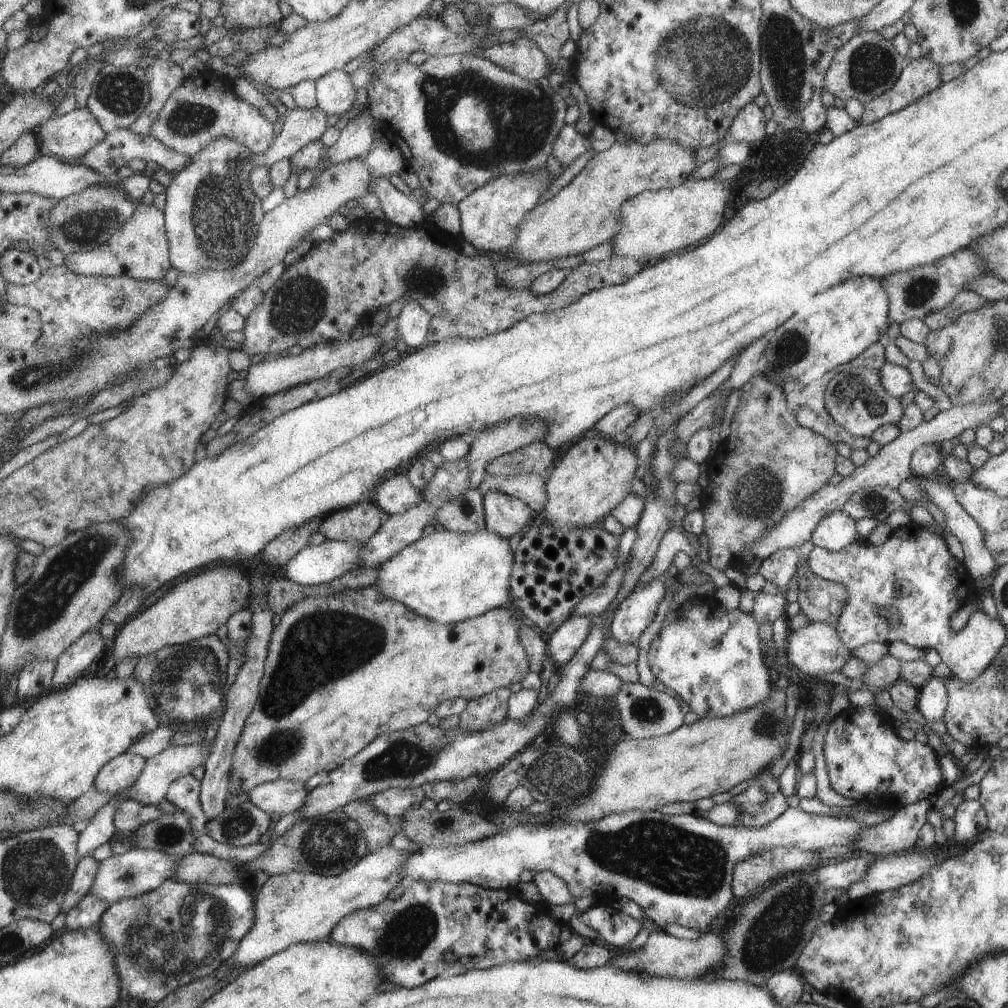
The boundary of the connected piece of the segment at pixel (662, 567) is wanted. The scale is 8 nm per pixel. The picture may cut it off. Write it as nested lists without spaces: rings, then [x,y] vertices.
[[[669,528],[659,542],[653,561],[641,572],[634,589],[639,590],[648,586],[648,583],[651,583],[657,576],[667,572],[673,562],[673,557],[679,551],[689,554],[693,551],[692,544],[686,538],[683,528]]]

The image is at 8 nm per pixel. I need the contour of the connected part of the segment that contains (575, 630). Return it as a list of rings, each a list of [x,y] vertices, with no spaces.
[[[570,615],[551,635],[545,637],[546,655],[553,663],[567,663],[587,637],[592,618],[588,615]]]

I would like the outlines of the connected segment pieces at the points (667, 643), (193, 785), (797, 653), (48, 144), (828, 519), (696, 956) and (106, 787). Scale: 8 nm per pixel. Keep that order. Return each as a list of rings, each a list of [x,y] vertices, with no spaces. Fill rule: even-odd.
[[[715,598],[701,599],[663,627],[648,647],[647,665],[653,677],[673,690],[681,698],[682,706],[699,718],[732,716],[768,699],[769,672],[761,658],[757,621],[752,613],[742,612],[738,608],[725,610],[717,606]]]
[[[191,774],[175,780],[166,795],[169,803],[172,803],[177,809],[183,810],[187,817],[190,817],[192,828],[197,836],[207,834],[206,825],[209,822],[203,811],[201,796],[202,780],[197,780]]]
[[[821,622],[788,631],[786,641],[787,662],[808,676],[838,672],[850,658],[834,628]]]
[[[86,106],[69,110],[68,113],[60,117],[52,117],[38,130],[38,137],[44,153],[54,155],[67,162],[77,162],[84,155],[87,155],[87,152],[103,143],[103,140],[106,140],[106,133]]]
[[[840,509],[833,510],[824,515],[813,528],[810,541],[814,547],[820,547],[829,551],[839,551],[848,547],[857,540],[857,534],[853,521]]]
[[[664,930],[653,931],[648,934],[642,948],[620,953],[617,953],[615,948],[615,954],[606,962],[606,966],[650,976],[673,978],[675,974],[675,978],[695,978],[695,976],[705,976],[711,971],[716,971],[722,965],[725,952],[724,943],[720,940],[720,936],[715,934],[701,933],[696,940],[683,940],[670,936]]]
[[[134,751],[117,756],[99,772],[95,790],[115,796],[133,787],[142,776],[146,763],[147,759]]]

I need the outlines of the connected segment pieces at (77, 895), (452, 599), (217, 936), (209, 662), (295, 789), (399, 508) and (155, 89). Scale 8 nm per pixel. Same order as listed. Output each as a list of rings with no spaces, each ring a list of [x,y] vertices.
[[[91,854],[86,855],[78,863],[74,880],[64,899],[62,912],[68,914],[90,891],[96,882],[100,862]]]
[[[437,527],[433,534],[420,537],[382,563],[373,585],[382,596],[401,602],[418,616],[441,624],[454,624],[507,605],[510,600],[510,573],[513,563],[514,554],[511,553],[508,540],[501,536],[485,530],[457,533]]]
[[[168,879],[152,892],[139,897],[128,897],[111,905],[102,917],[99,928],[116,951],[116,968],[122,981],[122,999],[143,1004],[157,1004],[177,988],[194,983],[218,971],[239,949],[239,942],[254,924],[253,898],[243,886],[188,884]]]
[[[215,634],[193,640],[189,646],[185,646],[175,656],[171,656],[171,648],[167,646],[167,648],[160,649],[159,652],[140,658],[133,677],[140,679],[148,687],[151,709],[157,714],[160,725],[169,726],[178,733],[191,733],[205,731],[217,718],[224,717],[227,706],[224,697],[225,680],[223,676],[227,674],[229,649]]]
[[[275,780],[262,783],[247,793],[249,802],[267,814],[280,816],[297,811],[308,792],[301,782]]]
[[[397,474],[393,478],[387,478],[383,484],[378,484],[371,500],[387,515],[402,514],[422,500],[422,491],[415,489],[406,476]]]
[[[151,60],[145,70],[152,91],[152,100],[142,118],[130,127],[131,131],[143,136],[150,135],[153,124],[159,118],[171,94],[188,80],[183,68],[168,60]]]

